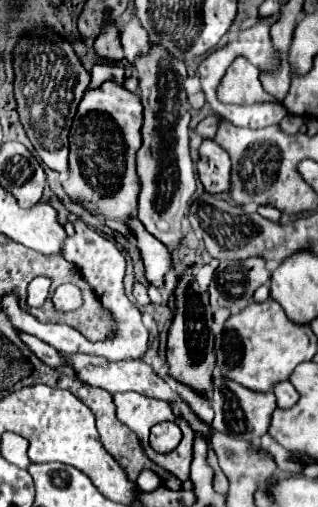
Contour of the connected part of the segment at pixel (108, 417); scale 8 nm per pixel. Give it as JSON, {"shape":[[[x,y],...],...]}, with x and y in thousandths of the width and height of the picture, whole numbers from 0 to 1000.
{"shape":[[[340,771],[302,775],[302,783],[289,783],[289,811],[302,819],[321,878],[346,897],[365,901],[365,909],[377,909],[415,949],[447,925],[484,925],[491,913],[465,905],[440,866],[371,830],[352,779]]]}

